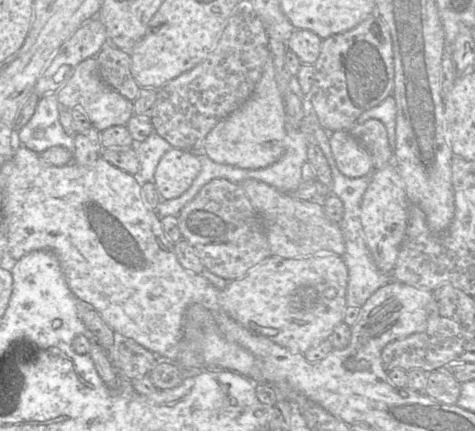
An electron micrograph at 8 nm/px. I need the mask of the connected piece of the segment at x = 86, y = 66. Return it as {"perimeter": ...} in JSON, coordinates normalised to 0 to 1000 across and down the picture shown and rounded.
{"perimeter":[[[200,132],[183,135],[160,153],[141,193],[118,213],[118,225],[131,251],[171,253],[208,306],[236,292],[261,292],[282,267],[280,237],[229,202],[213,183]]]}

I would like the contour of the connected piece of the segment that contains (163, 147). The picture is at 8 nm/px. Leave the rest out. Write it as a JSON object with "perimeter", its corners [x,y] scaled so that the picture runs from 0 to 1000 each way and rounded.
{"perimeter":[[[326,304],[301,329],[282,329],[276,339],[284,346],[293,369],[291,413],[299,425],[322,422],[328,387],[341,362],[362,339]]]}

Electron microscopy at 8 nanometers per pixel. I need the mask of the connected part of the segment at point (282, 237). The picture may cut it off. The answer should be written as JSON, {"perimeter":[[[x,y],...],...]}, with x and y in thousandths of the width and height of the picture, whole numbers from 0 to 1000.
{"perimeter":[[[537,415],[512,420],[507,434],[552,510],[571,594],[640,599],[678,580],[722,594],[726,559],[714,517],[684,499],[676,466],[627,464]]]}

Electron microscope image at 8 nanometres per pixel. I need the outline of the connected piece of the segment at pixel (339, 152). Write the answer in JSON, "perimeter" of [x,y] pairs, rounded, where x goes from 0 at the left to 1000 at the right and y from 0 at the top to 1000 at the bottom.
{"perimeter":[[[728,302],[695,306],[693,332],[712,394],[735,413],[754,413],[787,397],[766,339]]]}

